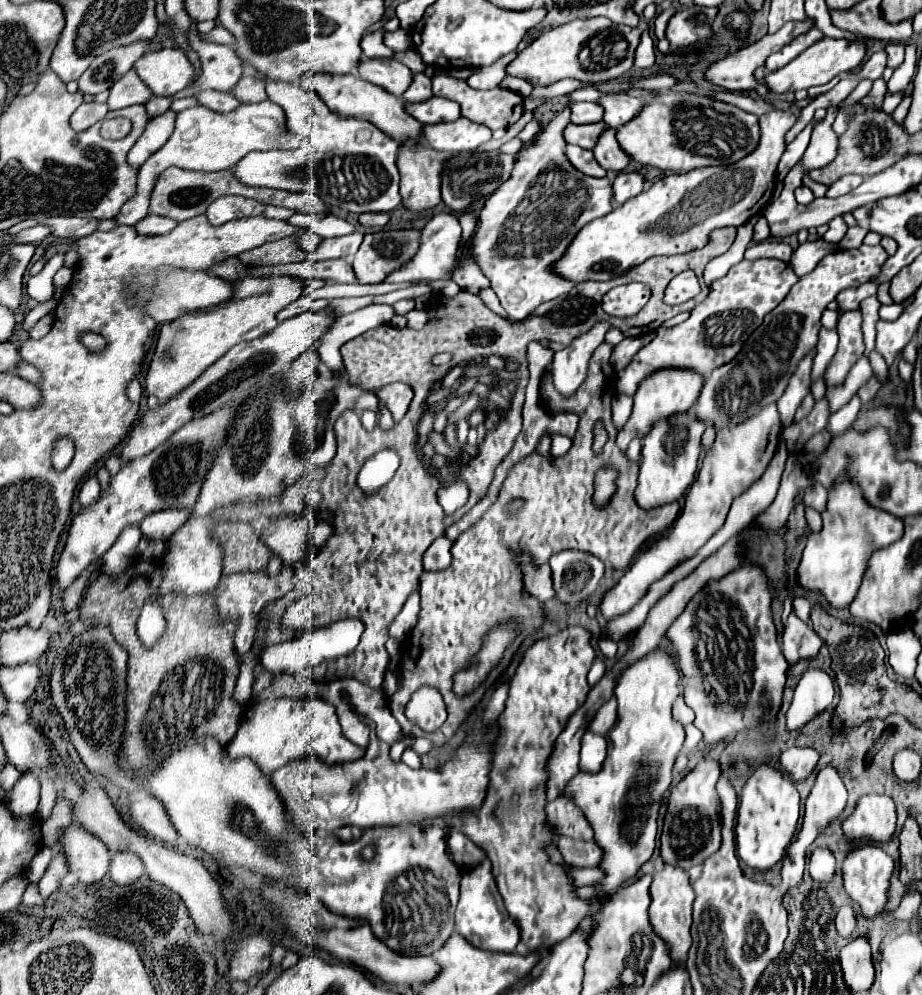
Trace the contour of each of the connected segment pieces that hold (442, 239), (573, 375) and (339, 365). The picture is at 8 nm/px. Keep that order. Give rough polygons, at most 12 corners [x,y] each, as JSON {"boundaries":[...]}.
{"boundaries":[[[435,214],[417,254],[385,282],[447,280],[461,226]],[[599,322],[553,356],[553,386],[571,396],[611,326]],[[373,304],[337,318],[319,344],[323,368],[341,374],[339,348],[389,324],[393,306]]]}

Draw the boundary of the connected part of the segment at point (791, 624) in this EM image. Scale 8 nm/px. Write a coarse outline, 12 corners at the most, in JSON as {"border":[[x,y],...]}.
{"border":[[795,614],[781,640],[791,666],[815,658],[823,640]]}

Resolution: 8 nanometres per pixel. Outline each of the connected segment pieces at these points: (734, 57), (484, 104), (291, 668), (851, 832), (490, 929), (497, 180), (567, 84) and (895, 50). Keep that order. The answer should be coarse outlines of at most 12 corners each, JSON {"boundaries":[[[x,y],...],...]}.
{"boundaries":[[[813,20],[787,22],[705,70],[729,92],[757,90],[755,70]],[[433,76],[433,94],[491,130],[523,114],[523,96],[505,88],[473,90],[465,80]],[[339,620],[269,646],[271,674],[301,674],[351,654],[365,626]],[[865,794],[843,822],[851,844],[891,842],[895,802]],[[489,860],[462,873],[455,932],[475,948],[515,952],[519,928]],[[463,152],[441,172],[453,212],[511,178],[515,154]],[[561,80],[545,88],[533,88],[531,100],[551,100],[569,94],[583,84]],[[887,44],[887,66],[895,68],[903,62],[903,44]]]}

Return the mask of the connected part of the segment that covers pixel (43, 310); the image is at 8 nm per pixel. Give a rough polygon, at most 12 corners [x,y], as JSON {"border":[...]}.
{"border":[[55,298],[37,304],[23,320],[29,330],[41,316],[57,306]]}

